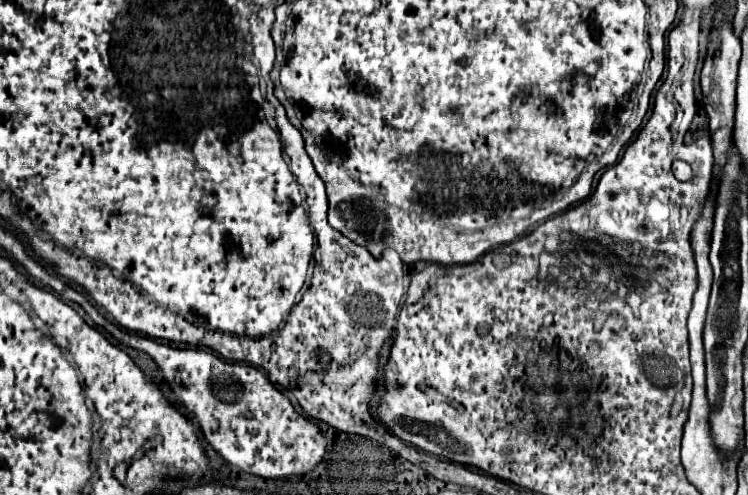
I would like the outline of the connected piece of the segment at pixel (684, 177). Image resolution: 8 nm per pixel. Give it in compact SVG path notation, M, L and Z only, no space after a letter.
M674 161L672 163L672 173L678 181L690 181L694 177L692 173L692 167L686 163L686 161Z

